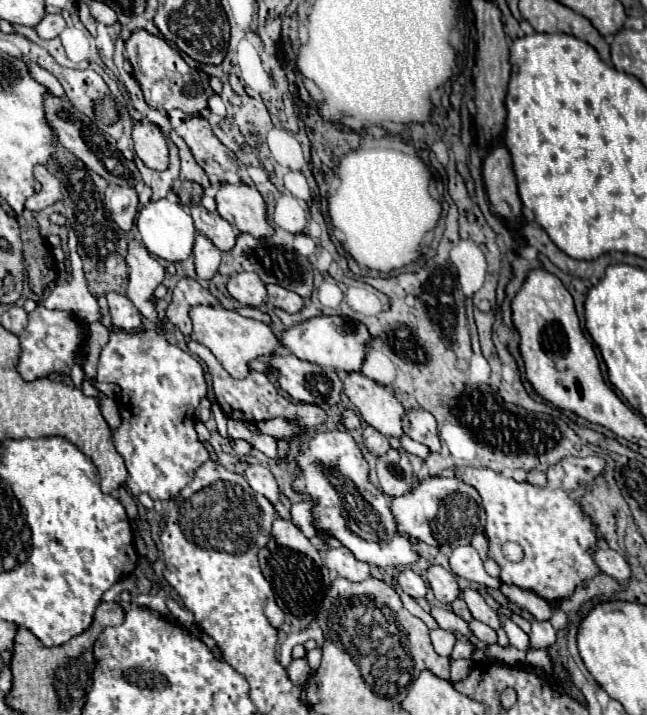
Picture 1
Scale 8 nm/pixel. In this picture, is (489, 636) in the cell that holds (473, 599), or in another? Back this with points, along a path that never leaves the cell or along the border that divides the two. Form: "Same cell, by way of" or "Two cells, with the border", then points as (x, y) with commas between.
Two cells, with the border (473, 619), (479, 620), (480, 622), (487, 624), (488, 626), (490, 626), (490, 628), (493, 628), (496, 631)

